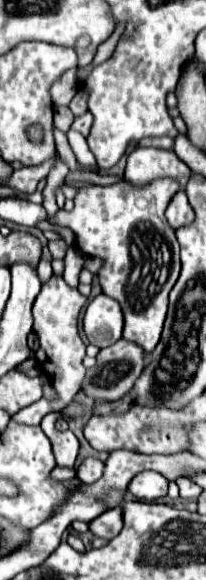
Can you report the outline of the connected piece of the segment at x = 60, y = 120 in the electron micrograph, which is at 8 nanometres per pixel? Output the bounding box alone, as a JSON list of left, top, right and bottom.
[55,107,73,133]

